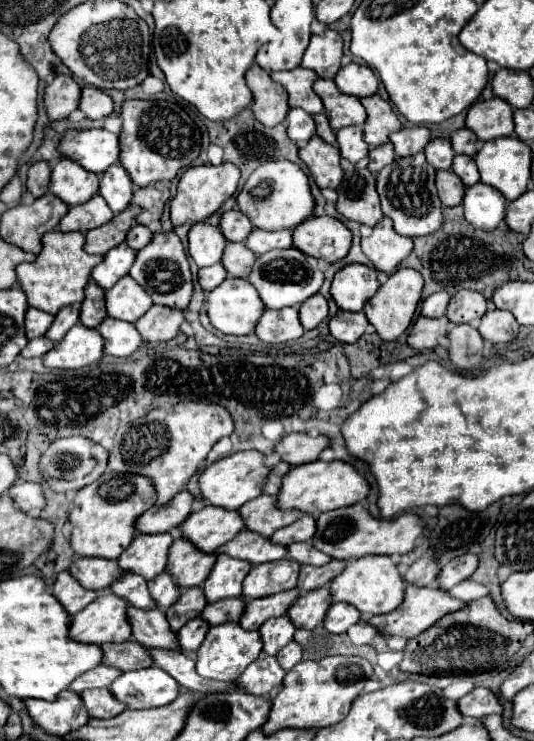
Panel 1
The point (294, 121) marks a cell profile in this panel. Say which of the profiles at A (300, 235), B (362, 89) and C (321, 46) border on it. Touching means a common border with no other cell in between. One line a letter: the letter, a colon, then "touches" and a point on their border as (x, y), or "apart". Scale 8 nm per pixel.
A: apart
B: apart
C: apart

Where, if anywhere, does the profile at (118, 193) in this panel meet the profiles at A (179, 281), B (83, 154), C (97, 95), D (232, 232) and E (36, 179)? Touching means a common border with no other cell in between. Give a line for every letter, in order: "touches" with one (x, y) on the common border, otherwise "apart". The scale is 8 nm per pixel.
A: apart
B: touches (109, 166)
C: apart
D: apart
E: apart

